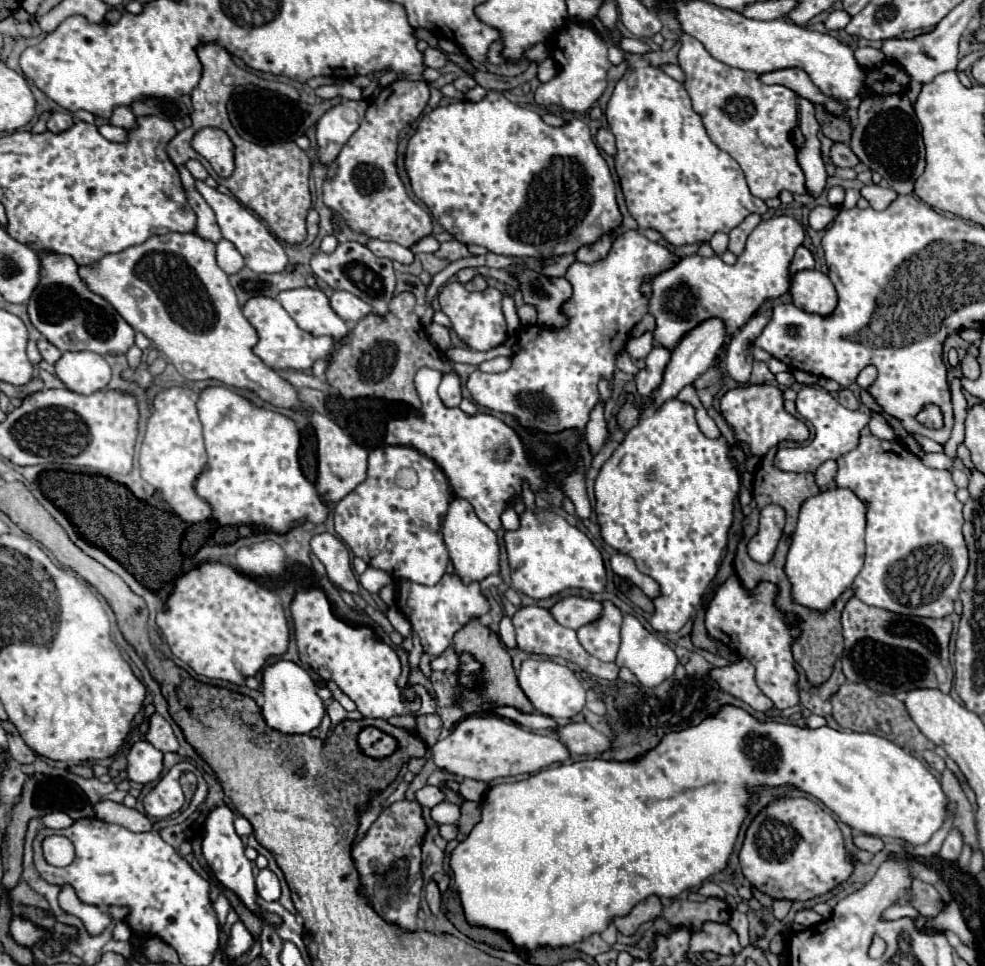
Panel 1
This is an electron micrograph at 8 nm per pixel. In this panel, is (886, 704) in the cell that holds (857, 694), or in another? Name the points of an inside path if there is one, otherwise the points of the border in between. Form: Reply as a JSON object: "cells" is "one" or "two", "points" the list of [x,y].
{"cells":"one","points":[[872,696]]}

